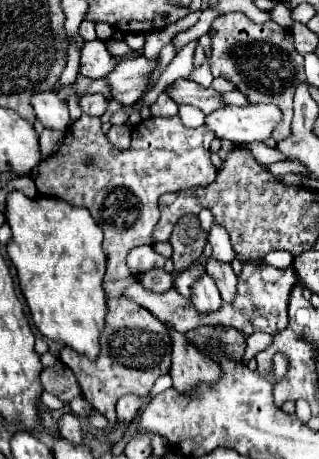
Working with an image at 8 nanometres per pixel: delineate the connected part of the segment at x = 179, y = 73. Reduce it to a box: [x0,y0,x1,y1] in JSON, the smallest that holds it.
[144,40,198,107]

